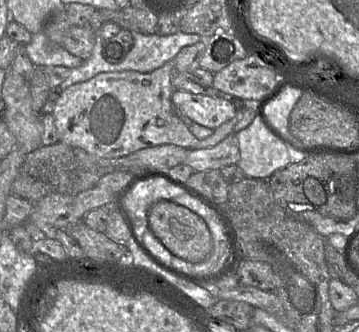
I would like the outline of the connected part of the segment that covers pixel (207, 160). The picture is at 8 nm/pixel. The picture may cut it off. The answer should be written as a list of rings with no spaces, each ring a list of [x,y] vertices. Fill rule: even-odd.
[[[232,133],[213,147],[187,149],[184,163],[195,171],[222,169],[227,165],[237,165],[240,160],[240,148],[237,133]]]

